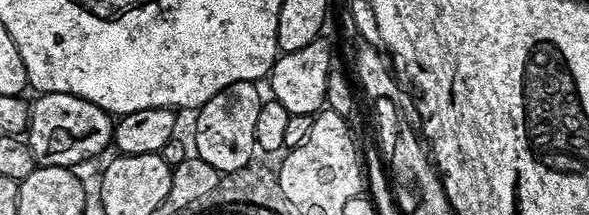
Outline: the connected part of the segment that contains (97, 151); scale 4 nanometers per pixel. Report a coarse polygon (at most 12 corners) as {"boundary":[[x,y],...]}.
{"boundary":[[68,93],[29,104],[37,166],[71,169],[111,146],[108,111]]}

